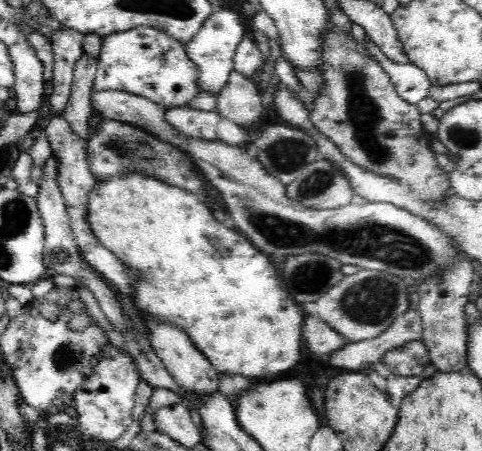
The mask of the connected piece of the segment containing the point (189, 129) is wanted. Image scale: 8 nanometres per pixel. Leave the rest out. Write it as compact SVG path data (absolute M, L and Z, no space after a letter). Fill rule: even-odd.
M189 106L166 108L165 119L174 129L201 141L216 141L221 114L215 111L203 111Z

